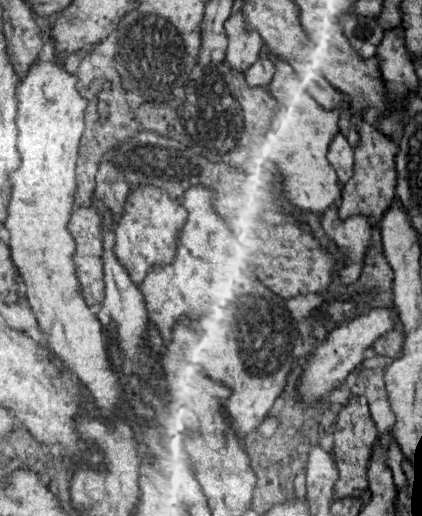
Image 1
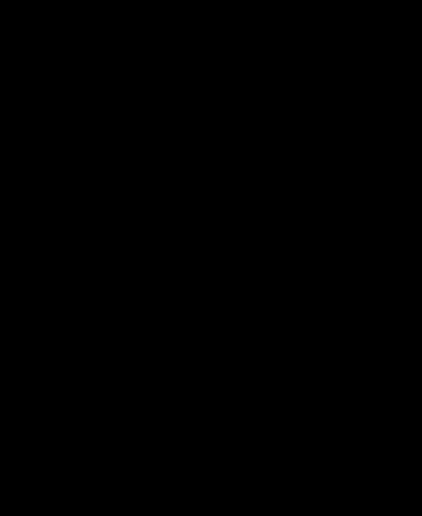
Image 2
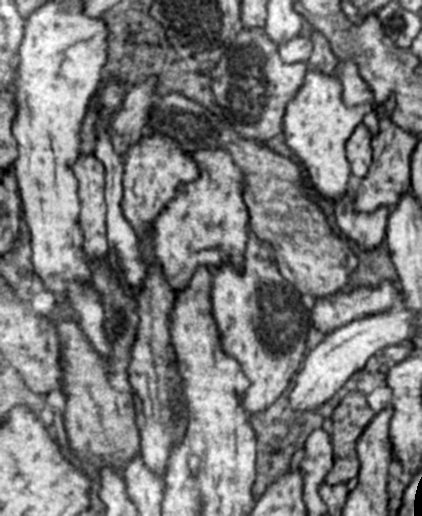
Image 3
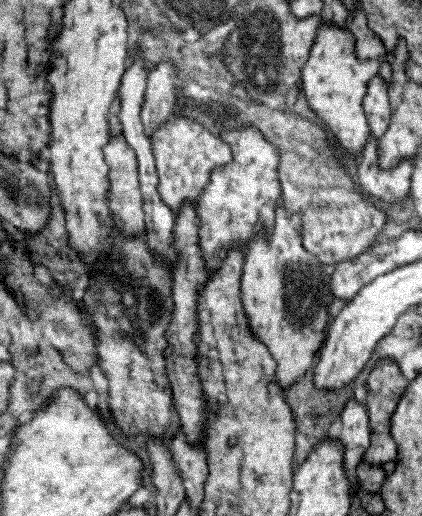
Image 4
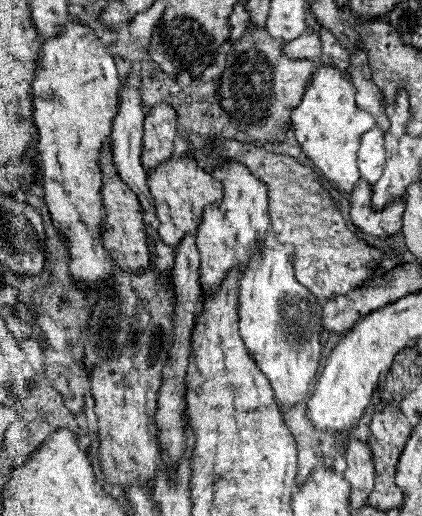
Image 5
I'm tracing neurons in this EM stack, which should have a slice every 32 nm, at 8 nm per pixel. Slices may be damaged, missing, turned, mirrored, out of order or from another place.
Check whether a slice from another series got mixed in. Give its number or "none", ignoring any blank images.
none

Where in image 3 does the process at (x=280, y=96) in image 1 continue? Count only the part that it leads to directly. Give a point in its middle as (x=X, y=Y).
(x=322, y=62)

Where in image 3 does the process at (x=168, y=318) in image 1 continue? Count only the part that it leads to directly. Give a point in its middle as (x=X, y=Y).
(x=206, y=228)

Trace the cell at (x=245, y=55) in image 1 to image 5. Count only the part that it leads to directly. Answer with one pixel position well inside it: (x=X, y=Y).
(x=287, y=13)

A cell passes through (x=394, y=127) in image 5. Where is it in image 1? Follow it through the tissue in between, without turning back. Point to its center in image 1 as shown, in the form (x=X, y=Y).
(x=372, y=190)

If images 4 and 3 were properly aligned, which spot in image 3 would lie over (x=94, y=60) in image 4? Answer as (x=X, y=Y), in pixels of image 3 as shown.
(x=60, y=71)

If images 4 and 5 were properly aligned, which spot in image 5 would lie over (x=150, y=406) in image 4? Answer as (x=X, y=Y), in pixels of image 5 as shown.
(x=133, y=458)

